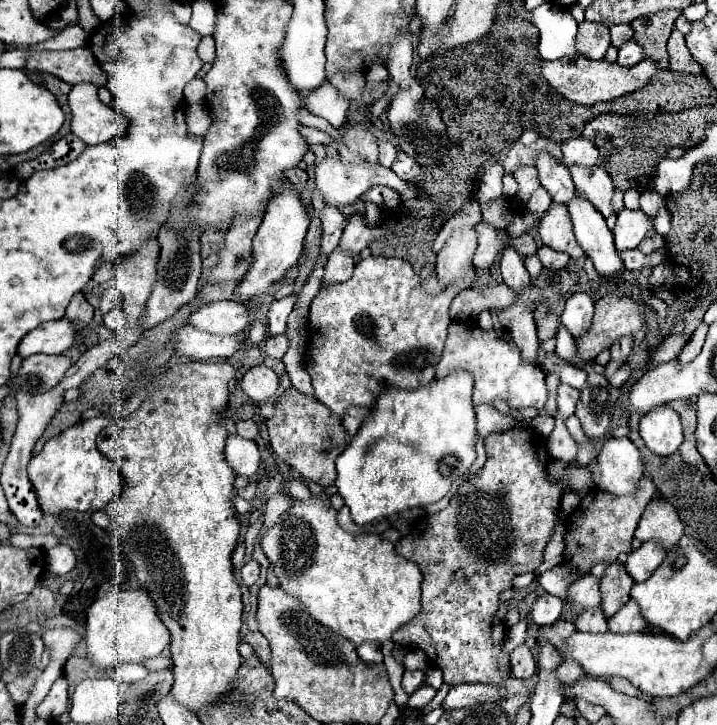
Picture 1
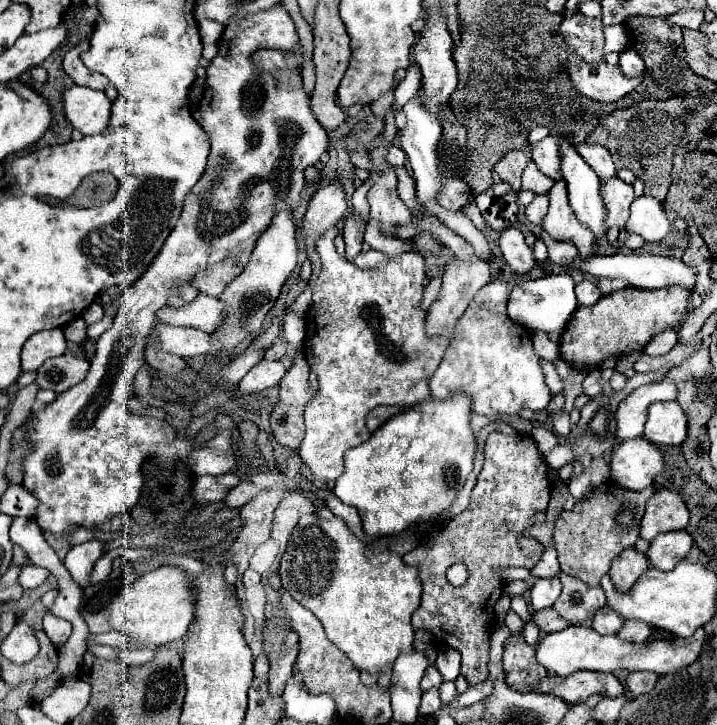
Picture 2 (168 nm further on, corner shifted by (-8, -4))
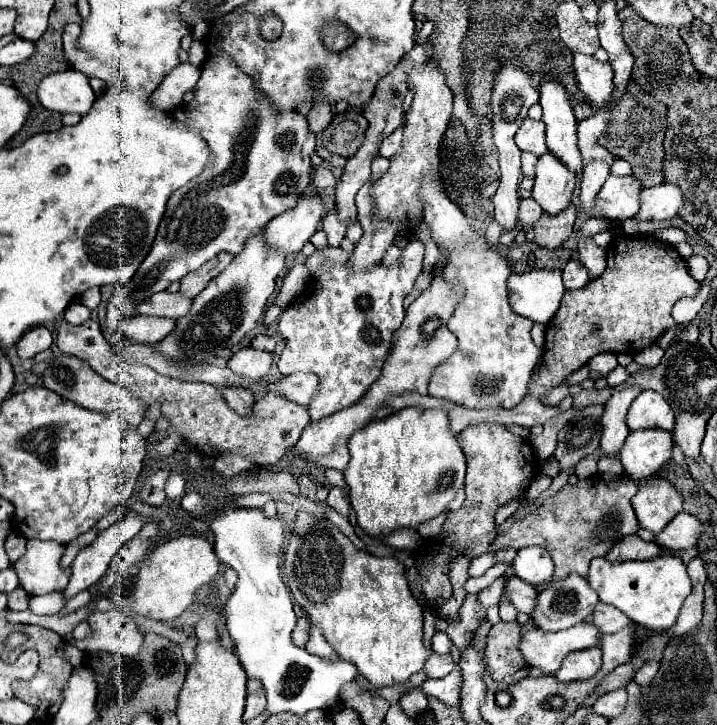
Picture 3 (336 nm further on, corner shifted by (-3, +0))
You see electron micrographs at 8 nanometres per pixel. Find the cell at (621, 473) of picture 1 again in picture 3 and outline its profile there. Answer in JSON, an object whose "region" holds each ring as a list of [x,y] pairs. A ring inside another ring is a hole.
{"region":[[[660,428],[634,430],[628,434],[618,456],[628,476],[634,480],[646,480],[670,460],[672,446],[670,432]]]}

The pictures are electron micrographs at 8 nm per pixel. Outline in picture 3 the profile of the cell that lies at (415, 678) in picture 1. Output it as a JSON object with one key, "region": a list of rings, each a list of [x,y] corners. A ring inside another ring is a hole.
{"region":[[[432,654],[426,664],[424,664],[424,672],[428,678],[442,678],[446,676],[448,672],[452,672],[454,668],[454,660],[450,654]]]}

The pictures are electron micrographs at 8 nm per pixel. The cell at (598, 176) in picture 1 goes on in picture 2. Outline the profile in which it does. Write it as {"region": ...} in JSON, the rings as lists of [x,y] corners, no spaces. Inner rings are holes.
{"region":[[[615,176],[613,180],[605,180],[601,184],[601,196],[603,196],[607,212],[609,212],[607,226],[609,228],[625,226],[625,222],[629,218],[629,206],[635,198],[633,188]]]}

